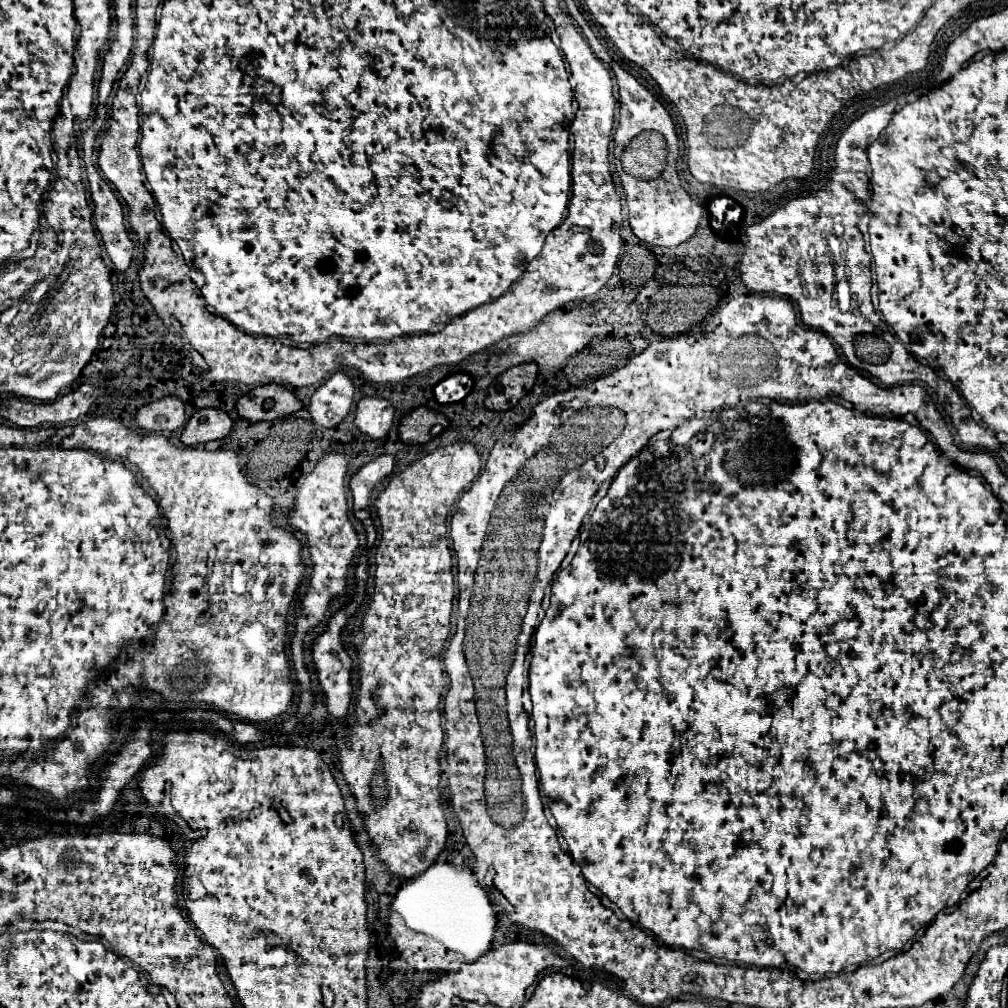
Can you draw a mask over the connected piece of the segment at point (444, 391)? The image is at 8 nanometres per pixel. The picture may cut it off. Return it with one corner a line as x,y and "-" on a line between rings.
457,372
457,374
451,374
447,378
443,378
437,386
435,386
435,398
437,402
441,404
447,404
447,402
459,402
463,400
471,388
473,388
475,380
471,374
467,372

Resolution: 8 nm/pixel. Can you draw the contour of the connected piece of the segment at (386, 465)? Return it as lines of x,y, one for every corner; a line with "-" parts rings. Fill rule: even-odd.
391,454
385,456
377,456
375,460
371,460
369,464
365,464
353,478
351,478
351,492
353,492
353,510
357,514
357,518
363,520
365,528
367,528
367,544
373,546
375,542
375,526
371,520
371,512
369,512
369,504
371,504
371,494
375,490
377,484
381,484
393,470
397,458

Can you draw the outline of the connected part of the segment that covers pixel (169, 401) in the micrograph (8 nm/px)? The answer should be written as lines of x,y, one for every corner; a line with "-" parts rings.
165,396
145,404
137,412
137,424
149,432
177,430
185,424
185,402
179,396

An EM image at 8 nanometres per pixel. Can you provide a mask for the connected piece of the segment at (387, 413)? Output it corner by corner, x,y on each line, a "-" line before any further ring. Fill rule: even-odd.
367,396
357,404
355,424
363,434
371,438
383,438
393,426
393,414
395,408
389,400

